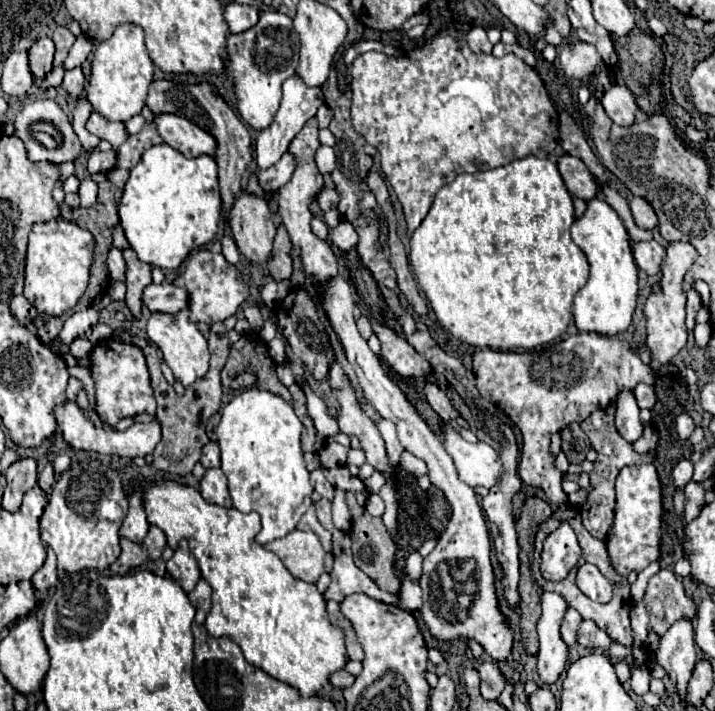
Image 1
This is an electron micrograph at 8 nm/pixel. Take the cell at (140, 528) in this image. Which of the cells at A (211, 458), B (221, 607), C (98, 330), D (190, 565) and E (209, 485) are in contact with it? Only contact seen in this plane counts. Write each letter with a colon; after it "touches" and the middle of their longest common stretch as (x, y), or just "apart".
A: apart
B: touches (143, 506)
C: apart
D: apart
E: apart

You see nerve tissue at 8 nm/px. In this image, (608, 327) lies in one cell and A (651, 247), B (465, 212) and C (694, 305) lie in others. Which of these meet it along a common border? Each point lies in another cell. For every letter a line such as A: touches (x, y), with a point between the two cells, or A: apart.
A: touches (633, 257)
B: touches (588, 267)
C: apart

